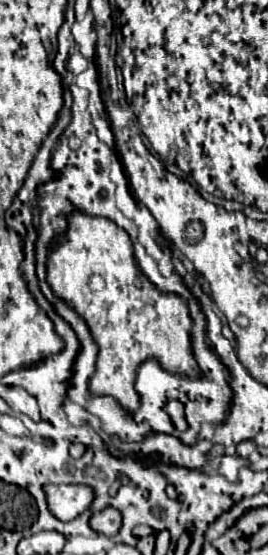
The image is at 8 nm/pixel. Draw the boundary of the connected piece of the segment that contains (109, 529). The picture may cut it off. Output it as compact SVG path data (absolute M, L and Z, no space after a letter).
M107 507L99 513L93 513L91 519L89 519L89 525L97 533L105 533L105 535L113 537L121 529L121 515L119 515L117 509Z

